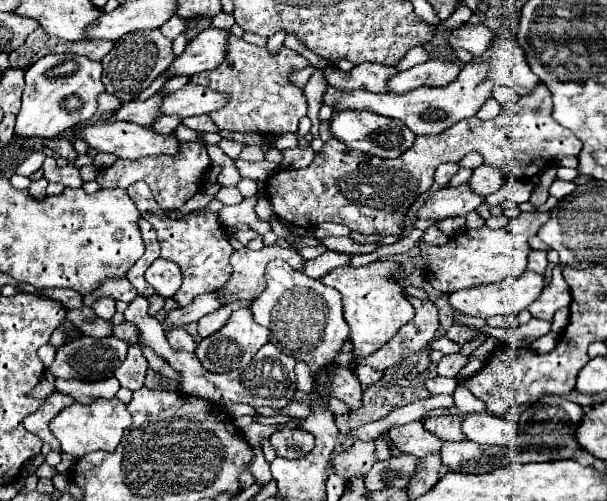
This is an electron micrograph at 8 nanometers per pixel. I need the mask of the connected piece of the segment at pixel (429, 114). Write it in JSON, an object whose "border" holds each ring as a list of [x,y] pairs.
{"border":[[[467,63],[463,71],[457,75],[457,79],[445,87],[421,87],[405,95],[397,95],[397,93],[369,93],[369,91],[339,91],[337,87],[327,85],[327,91],[321,103],[333,107],[335,111],[369,109],[385,117],[407,119],[407,127],[419,136],[439,134],[456,122],[475,116],[479,107],[491,97],[491,89],[493,89],[493,83],[487,79],[487,65]]]}

